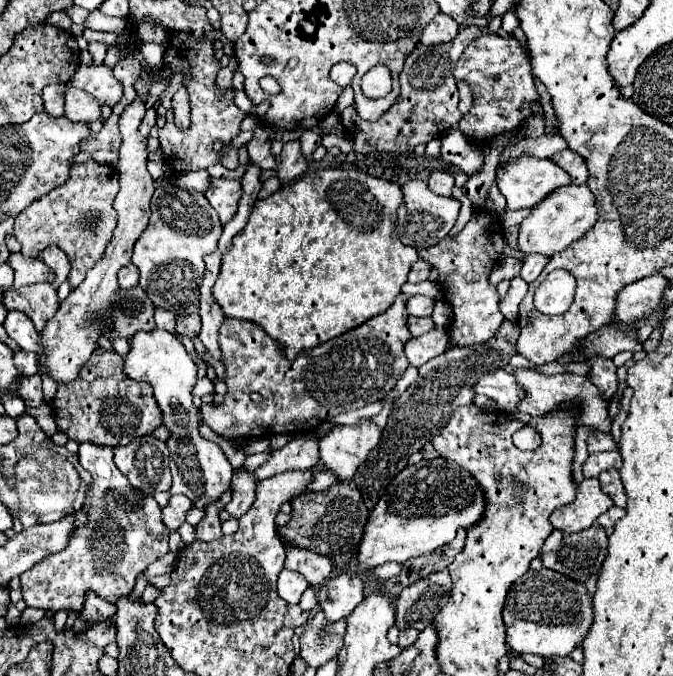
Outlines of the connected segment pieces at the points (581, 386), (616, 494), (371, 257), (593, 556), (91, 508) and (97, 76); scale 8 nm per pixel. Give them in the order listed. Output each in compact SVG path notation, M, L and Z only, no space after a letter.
M516 367L512 375L518 379L524 395L518 401L518 411L528 413L532 417L546 415L548 411L558 409L562 403L580 401L580 425L596 427L598 431L608 433L610 431L610 419L608 419L608 403L602 399L600 391L586 379L586 375L574 375L574 373L560 373L560 375L544 375L532 367Z
M618 469L604 471L598 479L602 485L602 491L614 501L614 505L624 509L626 507L626 493L624 493L624 485L622 485L622 479L618 475Z
M314 163L300 179L296 179L294 183L284 185L282 189L278 189L276 193L272 193L266 199L258 199L254 205L254 211L246 223L246 227L234 237L232 249L222 255L222 269L220 269L220 277L212 287L214 299L222 305L226 317L238 317L238 319L246 319L246 321L254 321L258 323L272 339L276 339L278 343L282 343L286 347L286 357L294 359L302 349L312 349L318 343L324 343L328 339L334 339L358 325L362 325L364 321L380 315L382 311L386 311L396 295L400 293L400 287L406 283L410 265L418 259L418 251L412 247L406 247L396 233L396 211L402 205L402 187L396 181L390 179L382 179L376 175L368 175L364 171L356 171L356 169L342 169L342 167L322 167L322 163Z
M592 525L580 533L564 533L562 545L554 553L540 555L542 565L568 575L574 581L586 583L586 579L600 571L606 557L608 537L600 525Z
M80 443L80 463L92 475L92 489L86 495L86 511L90 515L90 523L86 527L78 527L70 545L54 555L36 563L30 571L20 575L24 601L30 607L40 607L46 611L82 611L84 593L94 591L102 599L116 603L118 597L124 597L132 591L136 577L154 561L164 557L168 549L166 527L162 527L160 505L154 497L146 497L142 511L132 513L120 507L114 499L106 497L106 491L122 491L124 495L132 493L128 479L120 473L114 463L112 447L98 447L96 443Z
M80 65L68 85L88 91L102 105L108 103L110 107L114 107L122 99L122 93L124 93L122 83L118 79L114 79L112 69L106 65L90 67L90 73L86 73L86 65Z

